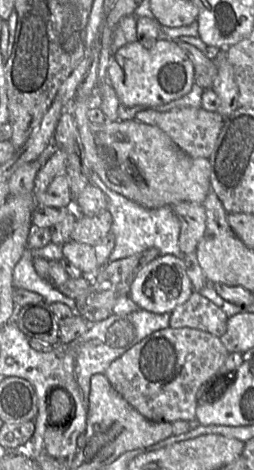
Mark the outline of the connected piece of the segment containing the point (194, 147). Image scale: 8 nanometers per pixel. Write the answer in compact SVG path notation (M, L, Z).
M182 107L166 112L153 110L140 111L136 114L134 120L159 127L188 155L192 157L209 158L221 131L223 119L218 111L210 112L202 107Z

